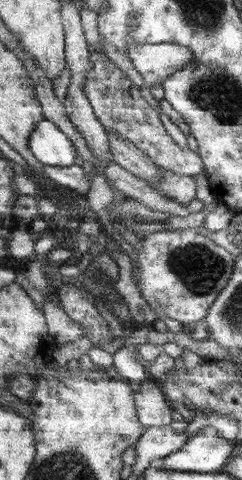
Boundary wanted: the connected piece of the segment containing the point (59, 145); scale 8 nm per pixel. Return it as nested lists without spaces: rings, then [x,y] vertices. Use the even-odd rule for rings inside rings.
[[[52,120],[37,123],[29,142],[34,155],[46,165],[71,166],[76,163],[76,145]]]

